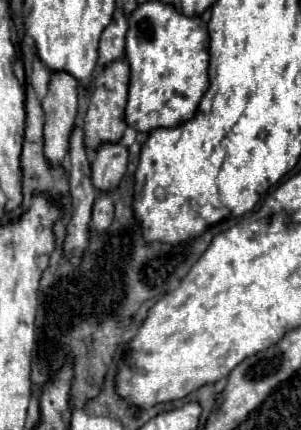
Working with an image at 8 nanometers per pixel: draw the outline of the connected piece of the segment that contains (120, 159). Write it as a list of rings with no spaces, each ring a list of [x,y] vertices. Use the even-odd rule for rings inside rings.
[[[103,142],[93,158],[93,186],[99,192],[111,192],[119,186],[127,170],[127,148],[121,142]]]

